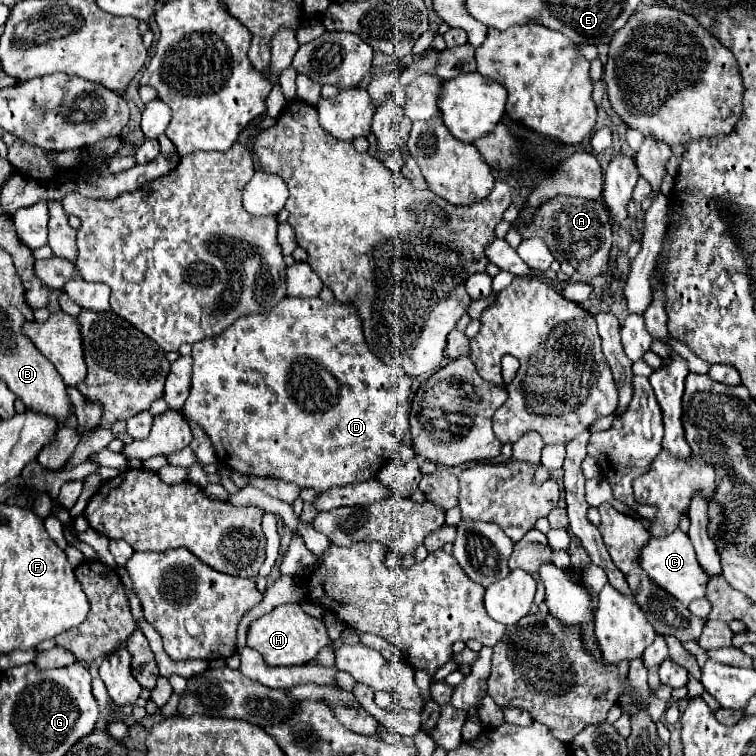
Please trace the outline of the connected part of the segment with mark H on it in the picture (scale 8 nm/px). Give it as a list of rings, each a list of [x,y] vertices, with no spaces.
[[[299,604],[275,606],[269,614],[251,622],[247,646],[255,648],[269,666],[303,666],[317,658],[319,650],[329,644],[327,628],[321,620],[305,614]]]

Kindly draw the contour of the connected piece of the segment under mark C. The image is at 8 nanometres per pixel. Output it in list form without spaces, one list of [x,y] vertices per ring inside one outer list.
[[[679,528],[667,536],[651,538],[649,544],[641,550],[641,566],[653,582],[657,582],[661,588],[665,588],[671,596],[675,596],[687,606],[693,600],[705,596],[707,582],[711,580],[709,574],[703,574],[703,568],[699,566],[699,560],[695,558],[695,550],[691,546],[689,536]]]

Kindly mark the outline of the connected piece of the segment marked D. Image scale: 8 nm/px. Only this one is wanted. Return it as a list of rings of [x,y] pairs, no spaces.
[[[283,298],[271,312],[267,314],[251,314],[239,318],[231,328],[223,334],[205,338],[203,342],[193,344],[193,380],[191,394],[183,406],[183,414],[199,424],[213,442],[217,460],[245,476],[271,476],[293,482],[301,488],[315,488],[317,492],[325,492],[333,486],[349,486],[357,482],[365,482],[377,476],[377,472],[393,458],[399,442],[405,438],[409,430],[409,404],[411,404],[411,378],[403,374],[403,368],[389,366],[371,354],[365,336],[363,322],[359,322],[359,310],[355,310],[353,302],[321,302],[321,298]]]

